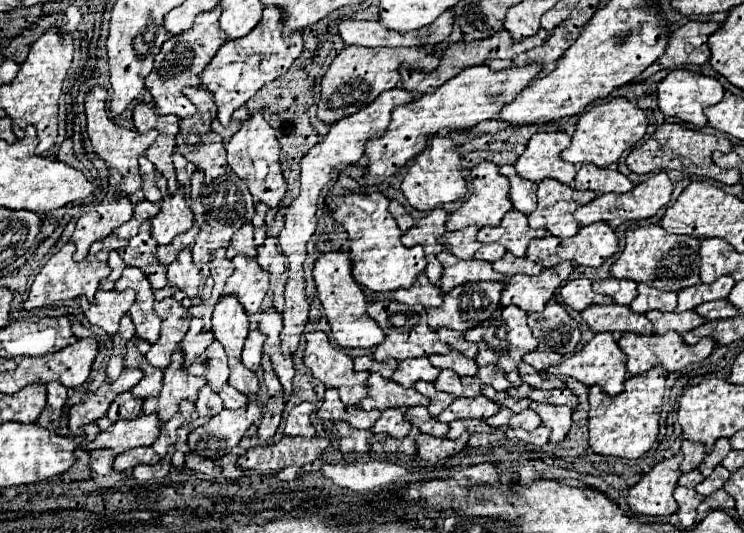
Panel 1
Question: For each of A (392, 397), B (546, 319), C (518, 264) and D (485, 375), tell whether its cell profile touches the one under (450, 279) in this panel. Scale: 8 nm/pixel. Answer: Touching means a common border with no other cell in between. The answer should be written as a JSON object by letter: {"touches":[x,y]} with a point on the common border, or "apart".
{"A":"apart","B":"apart","C":{"touches":[497,271]},"D":"apart"}

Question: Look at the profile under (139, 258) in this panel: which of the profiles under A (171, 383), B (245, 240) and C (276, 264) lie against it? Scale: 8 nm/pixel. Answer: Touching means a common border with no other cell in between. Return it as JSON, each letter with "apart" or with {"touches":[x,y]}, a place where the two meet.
{"A":"apart","B":"apart","C":"apart"}

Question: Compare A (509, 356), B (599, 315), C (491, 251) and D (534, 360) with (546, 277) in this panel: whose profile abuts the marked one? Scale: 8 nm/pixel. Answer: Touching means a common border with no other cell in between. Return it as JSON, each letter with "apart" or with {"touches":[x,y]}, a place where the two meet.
{"A":{"touches":[514,305]},"B":"apart","C":"apart","D":"apart"}

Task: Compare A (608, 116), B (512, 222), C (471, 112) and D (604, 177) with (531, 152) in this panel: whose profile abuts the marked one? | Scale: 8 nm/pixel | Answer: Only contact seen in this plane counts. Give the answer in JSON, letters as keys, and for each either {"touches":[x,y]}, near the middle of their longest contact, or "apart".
{"A":{"touches":[563,150]},"B":"apart","C":"apart","D":{"touches":[575,175]}}

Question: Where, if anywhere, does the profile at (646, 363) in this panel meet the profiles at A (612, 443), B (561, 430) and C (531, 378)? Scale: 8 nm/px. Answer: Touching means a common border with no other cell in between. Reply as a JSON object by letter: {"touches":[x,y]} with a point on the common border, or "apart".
{"A":{"touches":[650,369]},"B":"apart","C":"apart"}

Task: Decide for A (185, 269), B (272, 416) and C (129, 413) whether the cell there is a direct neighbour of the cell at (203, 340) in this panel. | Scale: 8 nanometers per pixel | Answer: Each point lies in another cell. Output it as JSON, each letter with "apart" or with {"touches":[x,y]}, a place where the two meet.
{"A":"apart","B":"apart","C":"apart"}

